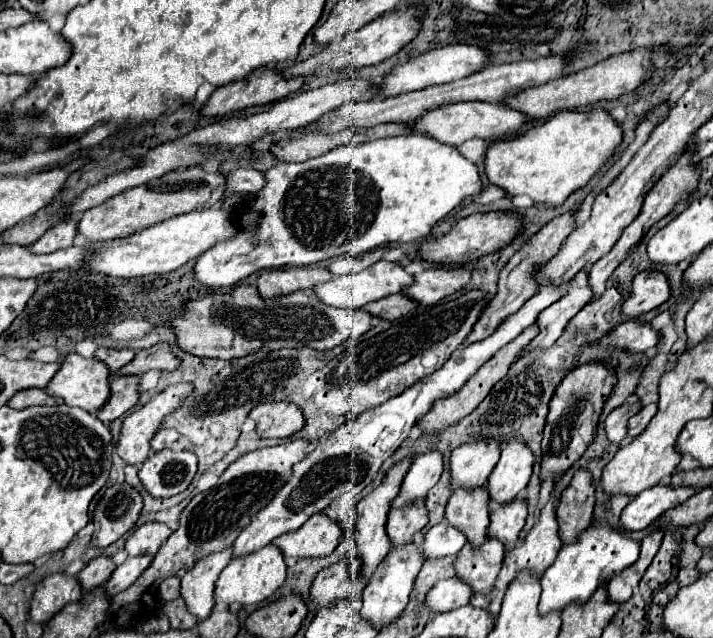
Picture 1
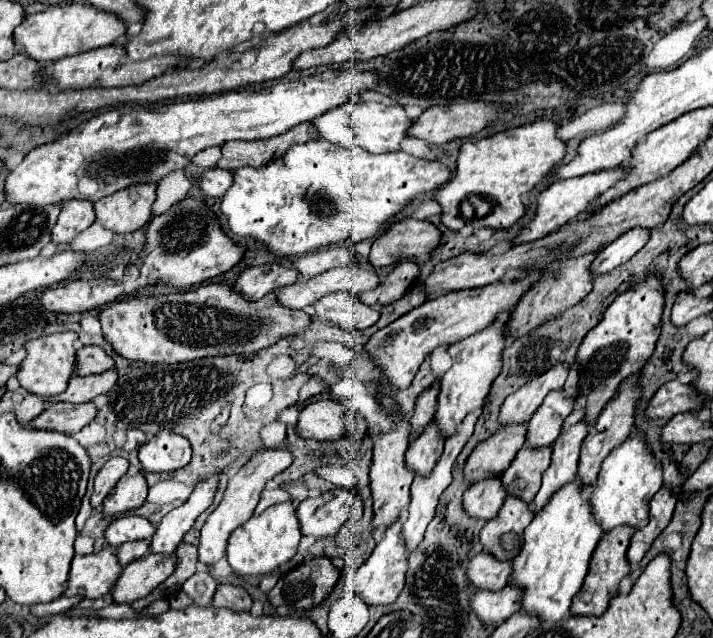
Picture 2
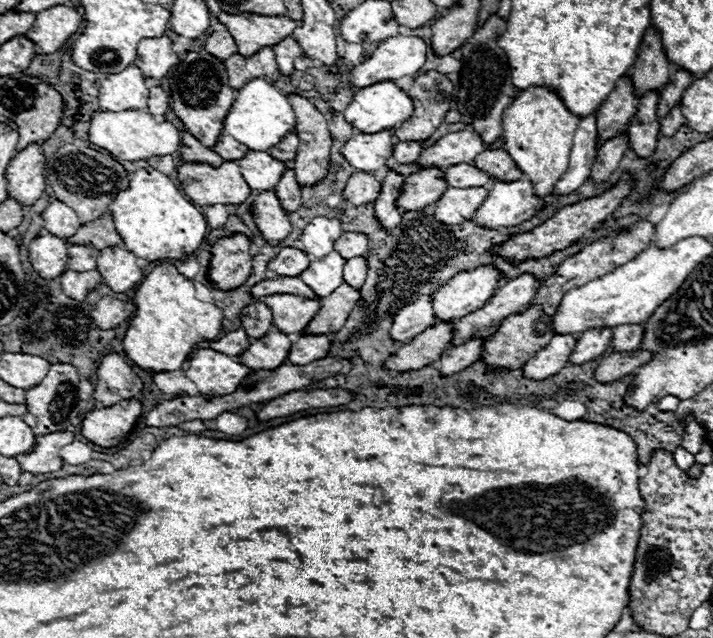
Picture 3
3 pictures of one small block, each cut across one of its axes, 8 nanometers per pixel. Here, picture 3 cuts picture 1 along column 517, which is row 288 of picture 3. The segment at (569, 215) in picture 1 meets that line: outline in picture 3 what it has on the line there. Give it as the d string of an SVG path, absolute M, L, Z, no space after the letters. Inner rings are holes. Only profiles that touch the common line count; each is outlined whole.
M282 276L282 278L276 278L276 280L264 280L264 282L258 282L252 288L254 298L270 296L270 294L296 294L296 296L308 296L312 300L314 298L322 300L320 296L316 296L312 292L312 288L308 284L302 282L302 278L290 278L290 276Z

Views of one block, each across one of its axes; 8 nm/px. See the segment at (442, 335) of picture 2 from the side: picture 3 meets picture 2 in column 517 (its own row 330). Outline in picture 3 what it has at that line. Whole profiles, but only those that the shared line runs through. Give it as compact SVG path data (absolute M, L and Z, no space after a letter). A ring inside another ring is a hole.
M272 294L264 302L272 310L274 326L284 334L302 334L320 308L318 300L294 294Z

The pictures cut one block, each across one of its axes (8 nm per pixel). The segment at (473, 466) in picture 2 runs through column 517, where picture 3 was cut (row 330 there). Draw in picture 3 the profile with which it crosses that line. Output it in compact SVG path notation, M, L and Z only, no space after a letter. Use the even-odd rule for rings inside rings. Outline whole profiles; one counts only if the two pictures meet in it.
M438 322L432 330L424 330L412 342L402 344L396 354L386 360L386 368L398 372L420 370L426 364L440 360L440 354L444 354L452 342L452 336L452 322Z

